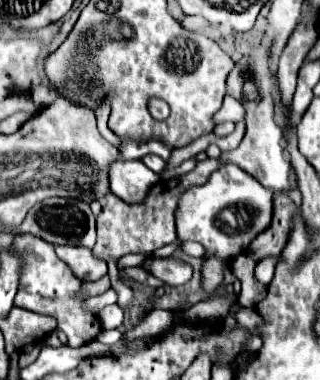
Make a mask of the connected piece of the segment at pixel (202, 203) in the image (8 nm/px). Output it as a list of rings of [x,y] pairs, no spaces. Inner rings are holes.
[[[226,163],[216,169],[206,185],[194,186],[180,196],[178,211],[176,211],[176,229],[182,241],[198,241],[206,249],[206,259],[202,263],[202,289],[206,293],[214,293],[224,281],[224,265],[228,259],[244,253],[248,243],[270,227],[272,221],[272,197],[274,191],[260,185],[252,175],[234,163]],[[246,205],[256,211],[250,217],[250,223],[240,223],[234,207]]]

